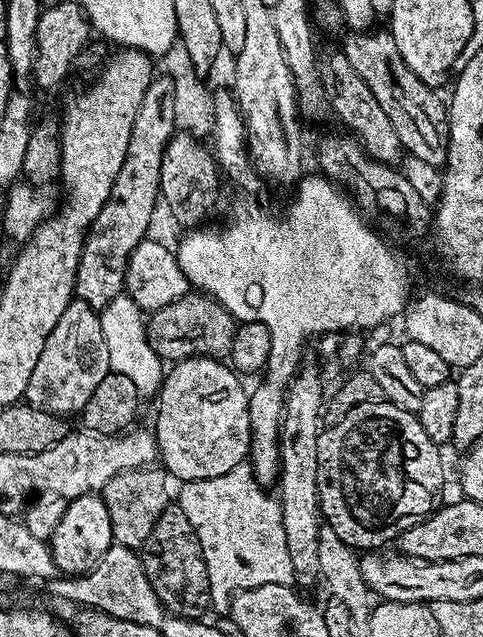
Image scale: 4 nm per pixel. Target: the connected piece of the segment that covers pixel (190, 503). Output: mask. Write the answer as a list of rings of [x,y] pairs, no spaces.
[[[251,464],[234,467],[214,479],[185,481],[179,488],[179,507],[186,511],[186,519],[190,519],[190,527],[194,527],[202,547],[213,610],[227,614],[232,608],[232,598],[244,589],[262,587],[266,583],[293,584],[279,500],[273,494],[271,497],[256,480]]]

